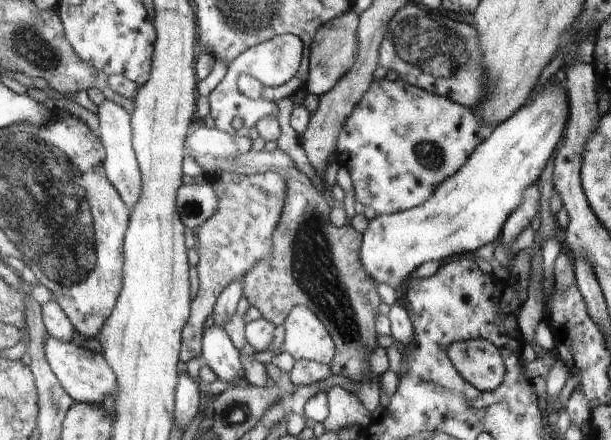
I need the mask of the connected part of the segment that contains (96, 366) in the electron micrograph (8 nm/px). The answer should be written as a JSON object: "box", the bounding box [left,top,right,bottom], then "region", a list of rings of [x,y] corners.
{"box":[45,333,117,405],"region":[[[50,333],[46,340],[45,350],[53,370],[77,403],[102,405],[107,395],[111,395],[113,398],[117,396],[117,376],[103,352],[93,352],[75,344],[75,341],[64,341]]]}

